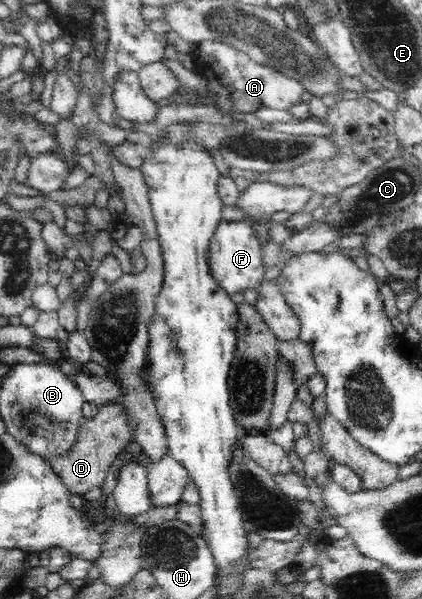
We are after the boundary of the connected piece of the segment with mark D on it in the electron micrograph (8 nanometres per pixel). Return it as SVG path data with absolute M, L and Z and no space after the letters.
M117 402L103 404L93 419L84 419L77 429L74 443L64 453L45 455L45 461L53 473L61 478L69 493L83 497L93 487L103 485L105 474L110 467L117 466L124 454L125 447L132 442L131 430L127 424L127 410Z

